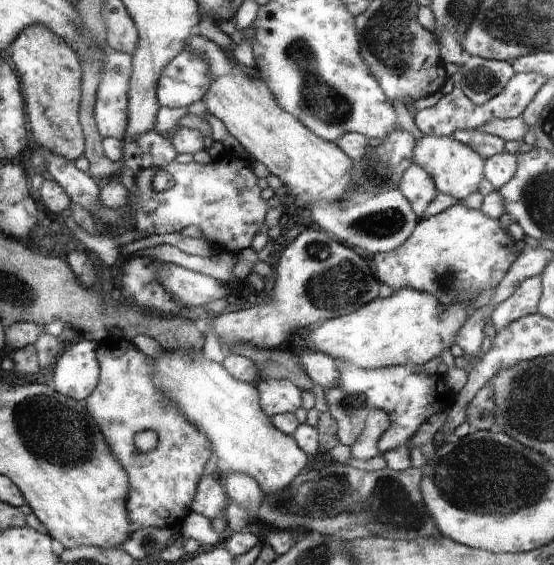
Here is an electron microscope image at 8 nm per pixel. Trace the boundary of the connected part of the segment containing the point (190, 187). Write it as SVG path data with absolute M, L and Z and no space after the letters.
M212 159L208 163L176 163L172 160L165 169L174 179L174 185L163 192L152 189L152 179L158 168L139 171L134 178L132 189L127 190L127 202L120 208L125 211L128 228L111 226L106 233L109 237L119 237L126 231L138 235L151 236L182 231L184 227L200 227L204 238L210 243L218 243L228 253L242 256L246 247L251 247L254 235L264 225L268 203L260 195L258 179L244 159Z

